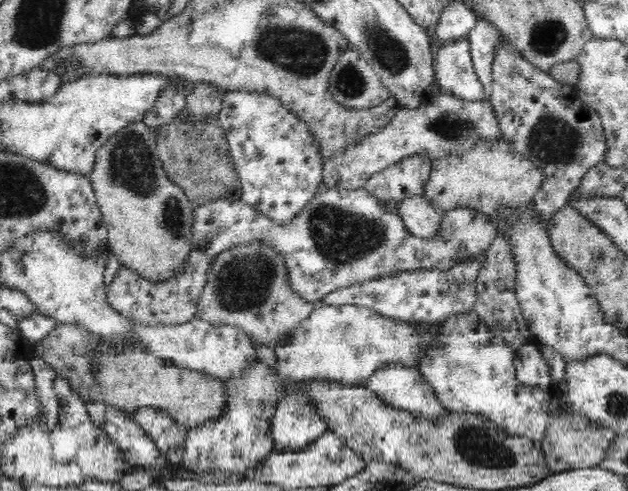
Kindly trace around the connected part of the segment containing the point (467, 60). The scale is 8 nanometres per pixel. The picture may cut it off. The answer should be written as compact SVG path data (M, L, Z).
M468 37L449 40L441 45L433 65L435 80L447 93L467 101L489 99L475 70Z

